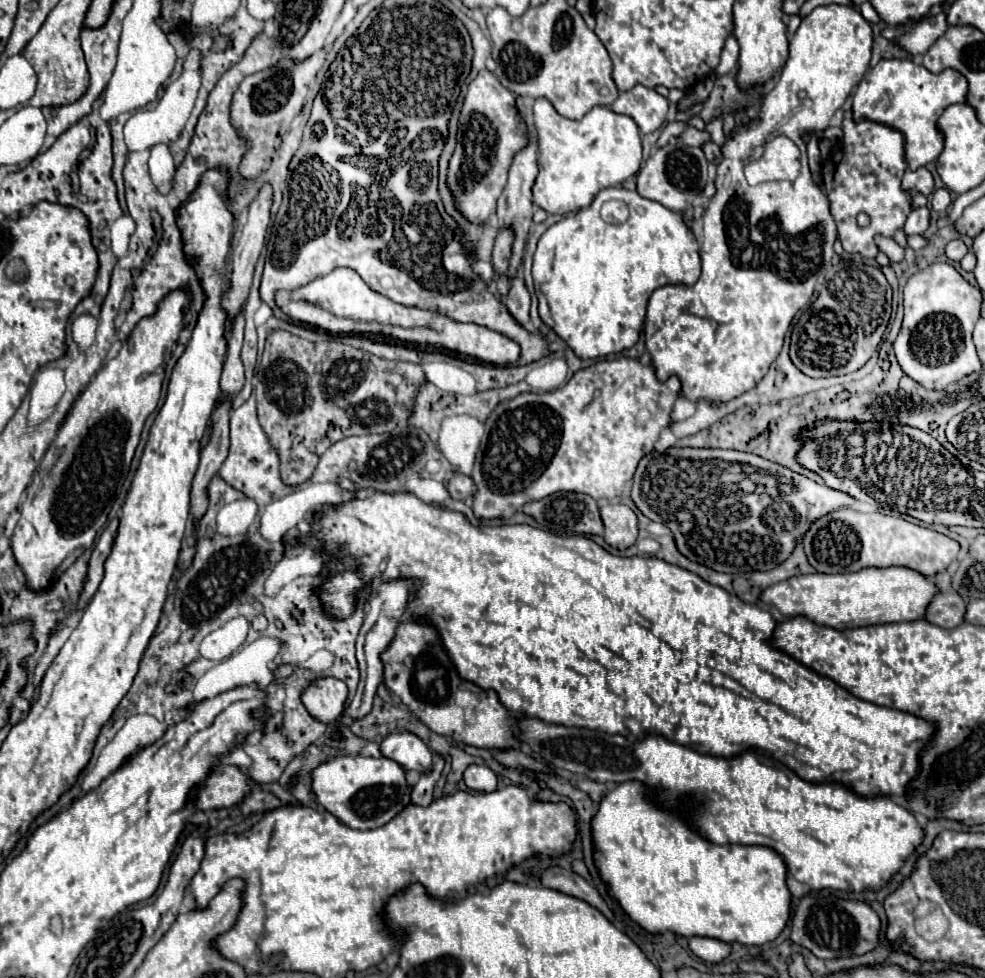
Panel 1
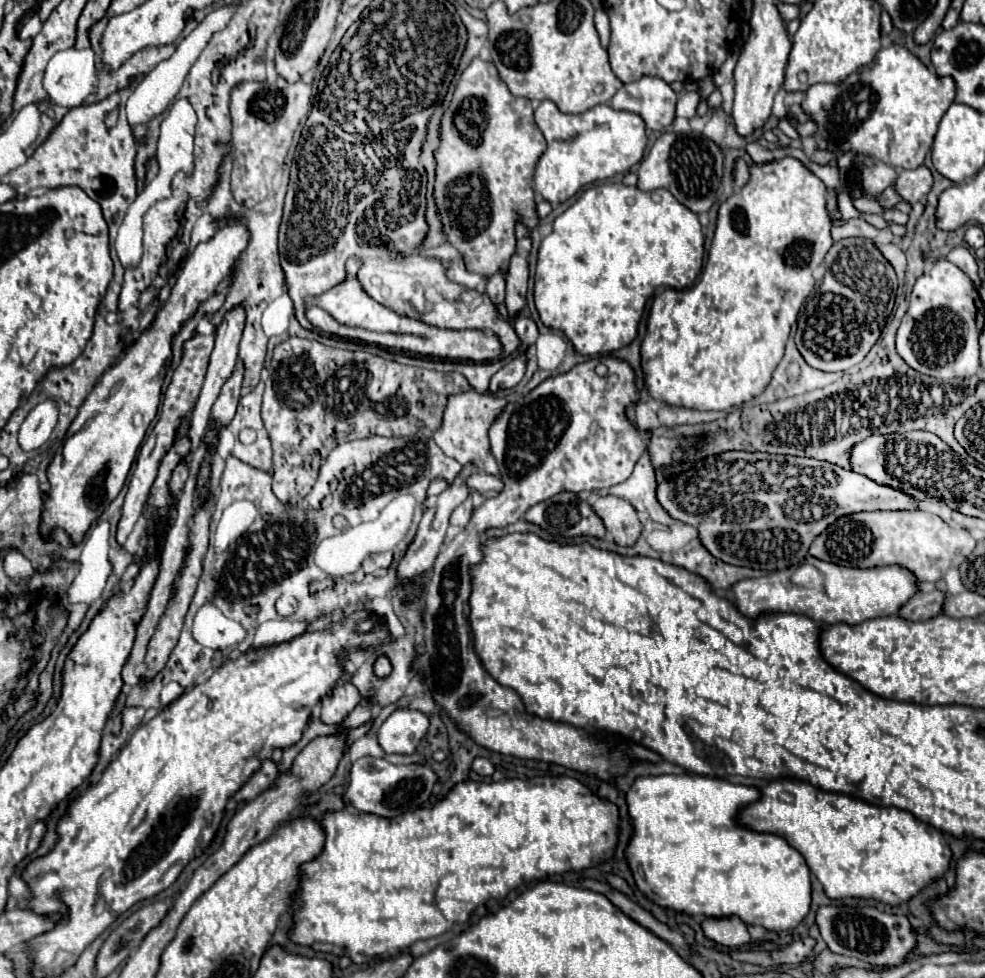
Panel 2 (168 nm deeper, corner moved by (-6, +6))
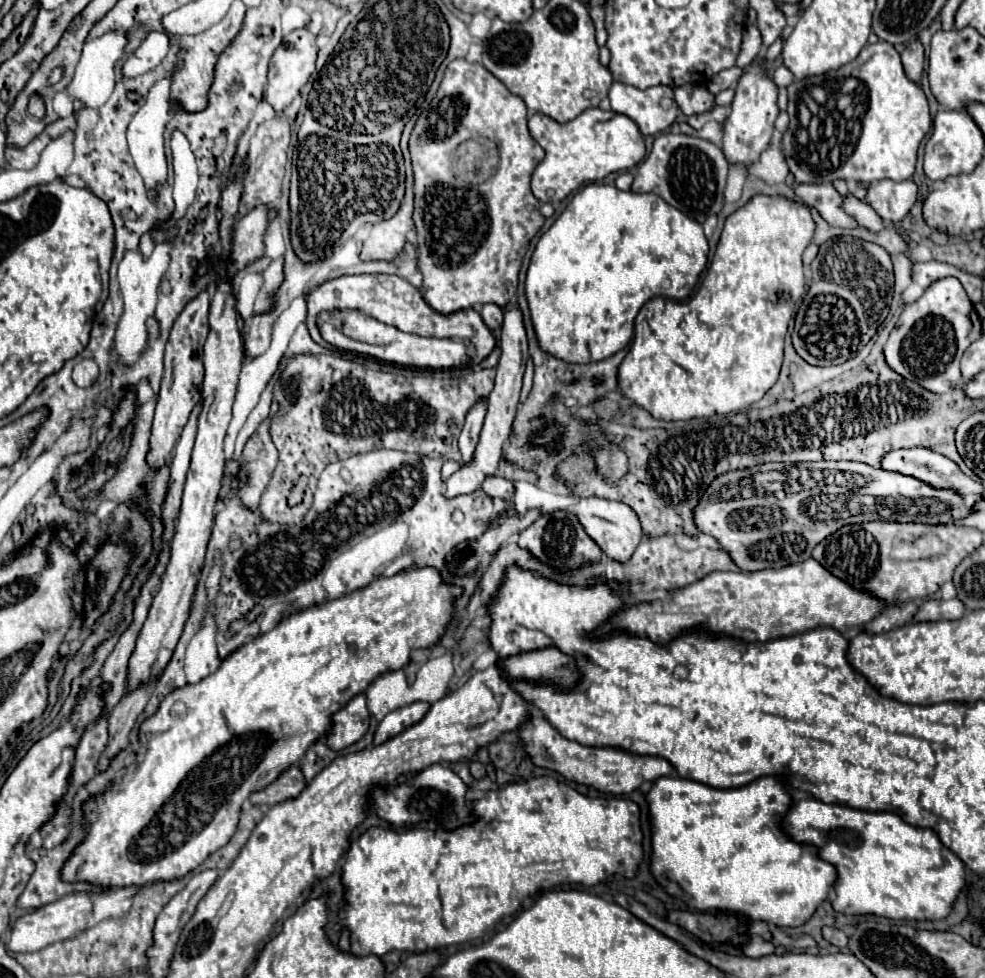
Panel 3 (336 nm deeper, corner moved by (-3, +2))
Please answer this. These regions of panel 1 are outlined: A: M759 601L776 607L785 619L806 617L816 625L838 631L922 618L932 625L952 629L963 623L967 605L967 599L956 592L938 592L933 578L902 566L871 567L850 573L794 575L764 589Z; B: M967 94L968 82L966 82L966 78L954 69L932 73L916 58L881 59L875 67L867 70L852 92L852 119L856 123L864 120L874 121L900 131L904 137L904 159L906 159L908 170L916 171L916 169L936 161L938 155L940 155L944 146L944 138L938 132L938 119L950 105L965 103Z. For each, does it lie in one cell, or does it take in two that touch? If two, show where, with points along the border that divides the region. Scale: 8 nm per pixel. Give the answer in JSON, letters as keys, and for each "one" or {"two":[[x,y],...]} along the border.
{"A":{"two":[[937,591],[927,603],[923,617]]},"B":"one"}

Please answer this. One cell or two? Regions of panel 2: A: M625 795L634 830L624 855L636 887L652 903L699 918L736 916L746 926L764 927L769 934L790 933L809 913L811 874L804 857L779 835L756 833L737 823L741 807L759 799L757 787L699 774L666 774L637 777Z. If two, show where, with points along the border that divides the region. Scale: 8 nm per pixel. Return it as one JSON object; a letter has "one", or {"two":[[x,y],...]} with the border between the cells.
{"A":"one"}

